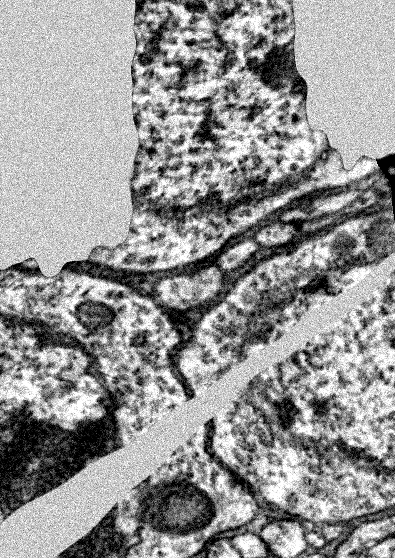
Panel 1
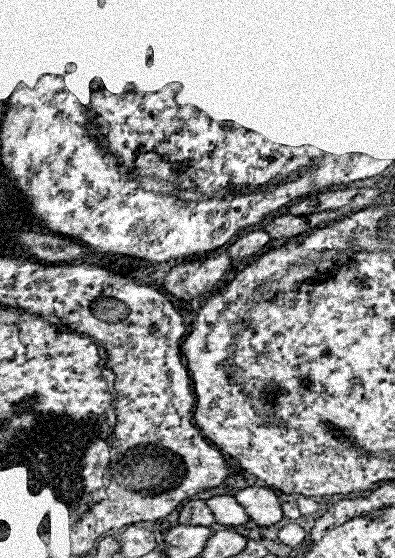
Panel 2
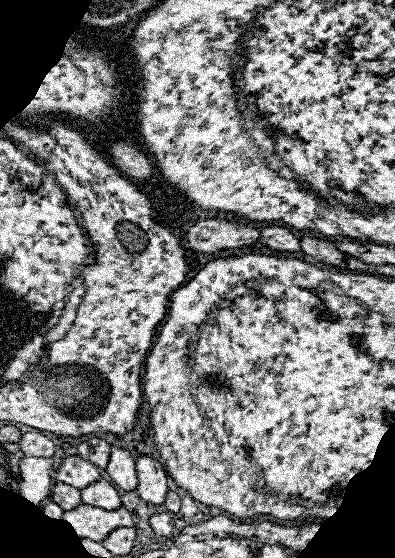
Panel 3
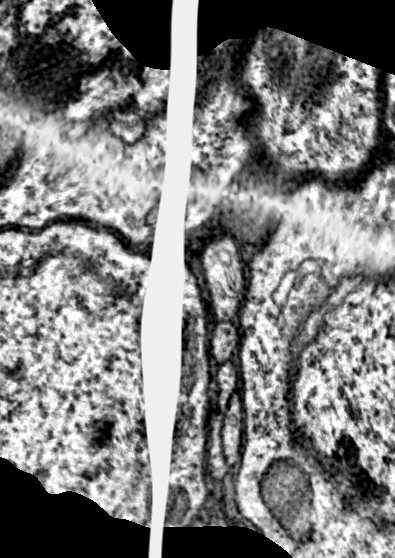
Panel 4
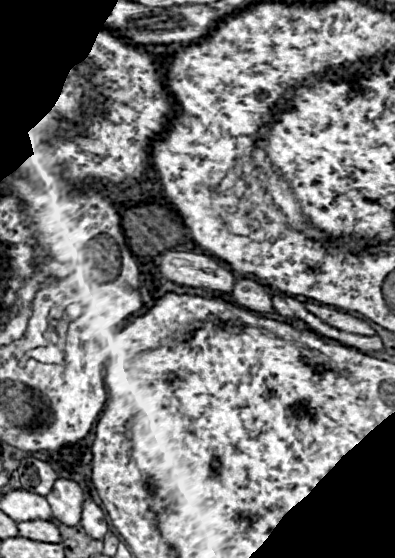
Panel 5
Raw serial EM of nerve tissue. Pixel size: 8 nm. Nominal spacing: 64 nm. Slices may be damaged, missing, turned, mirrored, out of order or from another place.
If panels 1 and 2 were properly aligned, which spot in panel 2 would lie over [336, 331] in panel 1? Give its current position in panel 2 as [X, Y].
[329, 310]

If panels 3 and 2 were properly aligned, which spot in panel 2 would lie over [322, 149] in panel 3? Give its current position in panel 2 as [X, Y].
[229, 143]

